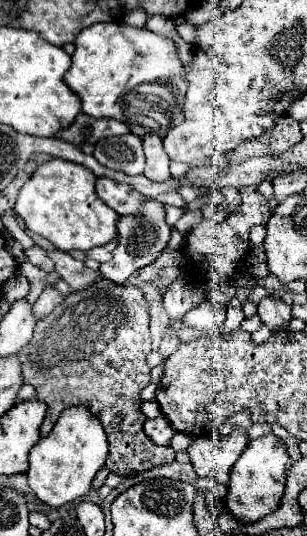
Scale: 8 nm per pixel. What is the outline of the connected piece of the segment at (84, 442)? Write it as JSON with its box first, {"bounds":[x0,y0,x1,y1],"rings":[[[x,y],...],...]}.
{"bounds":[27,406,107,508],"rings":[[[73,406],[59,416],[49,436],[41,438],[29,454],[29,470],[27,480],[35,496],[51,506],[61,508],[81,496],[85,496],[91,488],[91,480],[105,466],[107,458],[107,436],[99,420],[83,406]]]}

